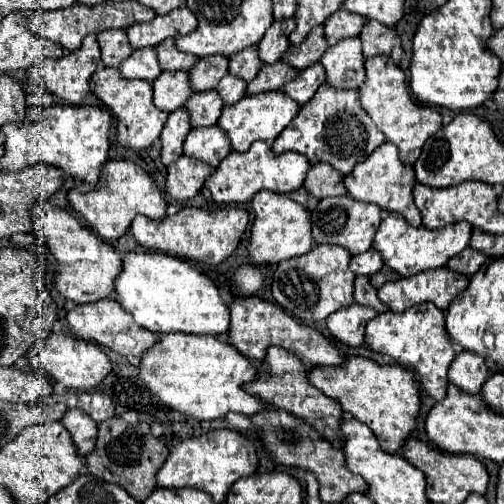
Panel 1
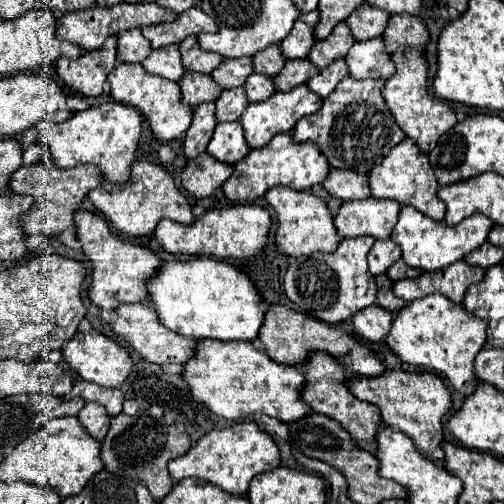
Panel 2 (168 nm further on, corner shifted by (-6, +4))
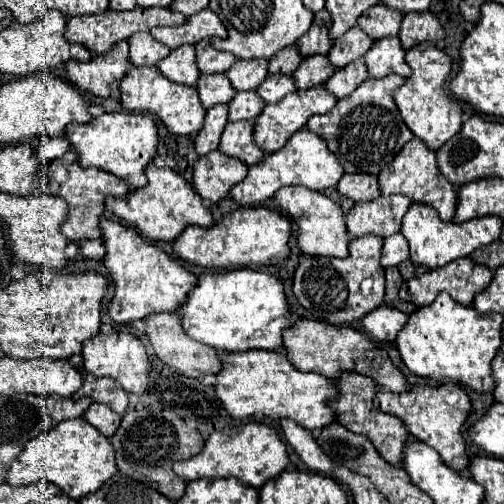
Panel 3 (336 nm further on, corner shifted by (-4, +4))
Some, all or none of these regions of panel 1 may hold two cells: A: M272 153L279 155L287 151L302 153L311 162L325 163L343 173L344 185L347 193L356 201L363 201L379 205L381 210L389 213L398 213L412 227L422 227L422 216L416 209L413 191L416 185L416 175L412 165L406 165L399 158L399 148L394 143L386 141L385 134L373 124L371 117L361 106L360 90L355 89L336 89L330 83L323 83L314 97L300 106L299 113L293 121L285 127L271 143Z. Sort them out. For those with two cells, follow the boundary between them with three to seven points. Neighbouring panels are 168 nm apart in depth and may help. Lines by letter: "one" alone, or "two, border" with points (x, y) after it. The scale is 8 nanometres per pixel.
A: two, border (386, 141), (377, 146), (344, 176)

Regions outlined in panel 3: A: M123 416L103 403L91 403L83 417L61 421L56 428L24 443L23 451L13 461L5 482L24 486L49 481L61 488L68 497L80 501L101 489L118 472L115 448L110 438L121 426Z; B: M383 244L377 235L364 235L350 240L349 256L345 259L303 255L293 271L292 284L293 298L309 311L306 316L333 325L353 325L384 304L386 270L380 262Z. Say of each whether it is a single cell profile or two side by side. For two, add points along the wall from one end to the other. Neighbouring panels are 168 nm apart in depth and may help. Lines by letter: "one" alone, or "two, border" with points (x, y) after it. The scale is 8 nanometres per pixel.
A: two, border (83, 417), (96, 428), (109, 438)
B: one

